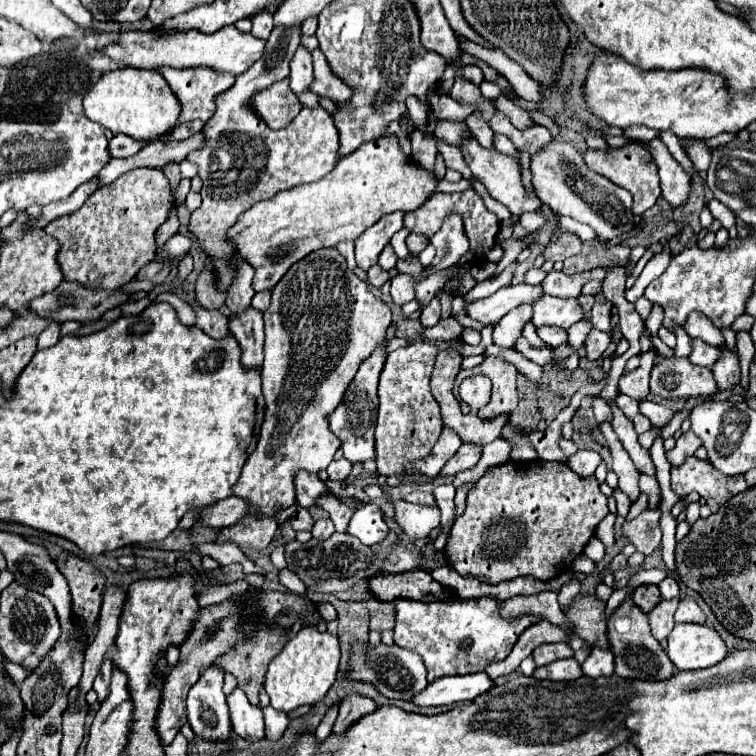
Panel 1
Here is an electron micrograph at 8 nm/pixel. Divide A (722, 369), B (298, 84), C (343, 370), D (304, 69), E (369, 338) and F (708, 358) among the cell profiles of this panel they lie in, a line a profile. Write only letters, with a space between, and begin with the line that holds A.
A
B D
C E
F

